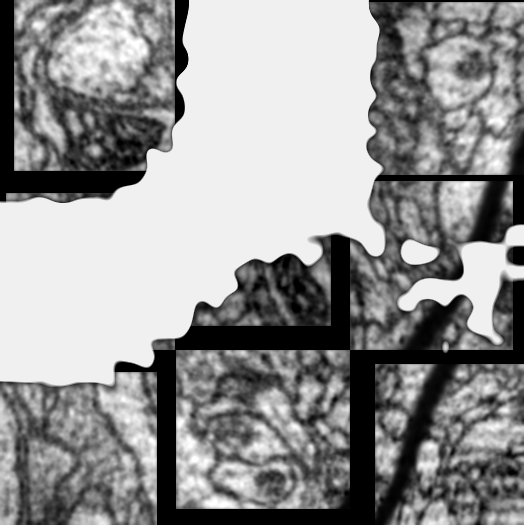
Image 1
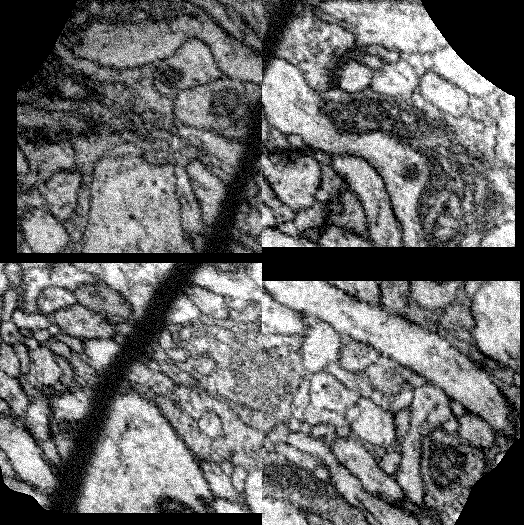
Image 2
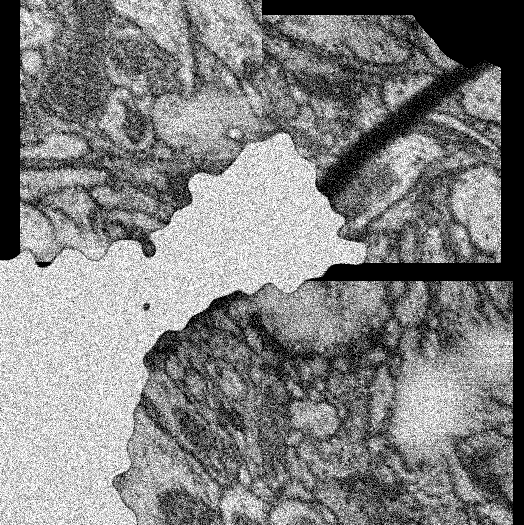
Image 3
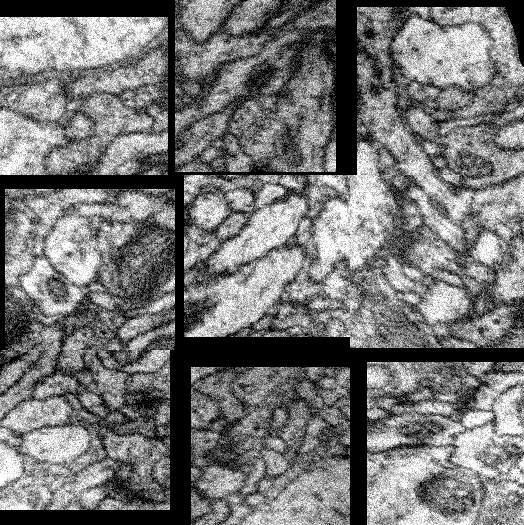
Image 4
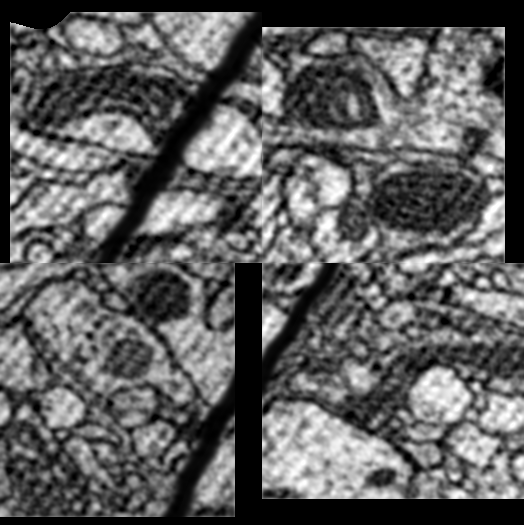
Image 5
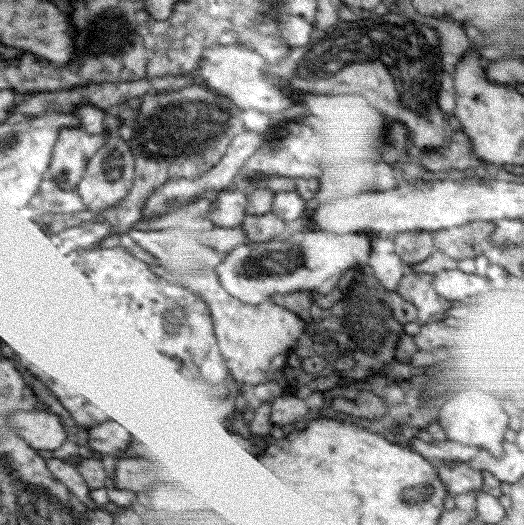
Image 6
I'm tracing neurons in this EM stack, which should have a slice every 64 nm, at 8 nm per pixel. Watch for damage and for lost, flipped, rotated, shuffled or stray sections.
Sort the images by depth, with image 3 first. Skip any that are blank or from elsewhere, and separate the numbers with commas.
3, 4, 1, 2, 6, 5

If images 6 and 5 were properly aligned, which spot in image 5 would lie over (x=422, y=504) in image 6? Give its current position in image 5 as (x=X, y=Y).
(x=383, y=488)

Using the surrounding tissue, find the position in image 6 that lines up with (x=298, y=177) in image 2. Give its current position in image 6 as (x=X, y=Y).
(x=301, y=145)

